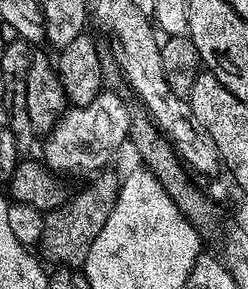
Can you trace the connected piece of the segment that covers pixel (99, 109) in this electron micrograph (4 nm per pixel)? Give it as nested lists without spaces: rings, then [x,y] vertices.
[[[111,90],[101,92],[98,98],[94,98],[94,102],[90,102],[86,106],[69,107],[43,137],[43,163],[50,171],[61,177],[84,176],[87,172],[99,173],[107,165],[104,163],[111,158],[112,151],[123,140],[125,143],[129,139],[133,119],[133,113],[128,113],[127,102],[118,93],[111,92]]]

